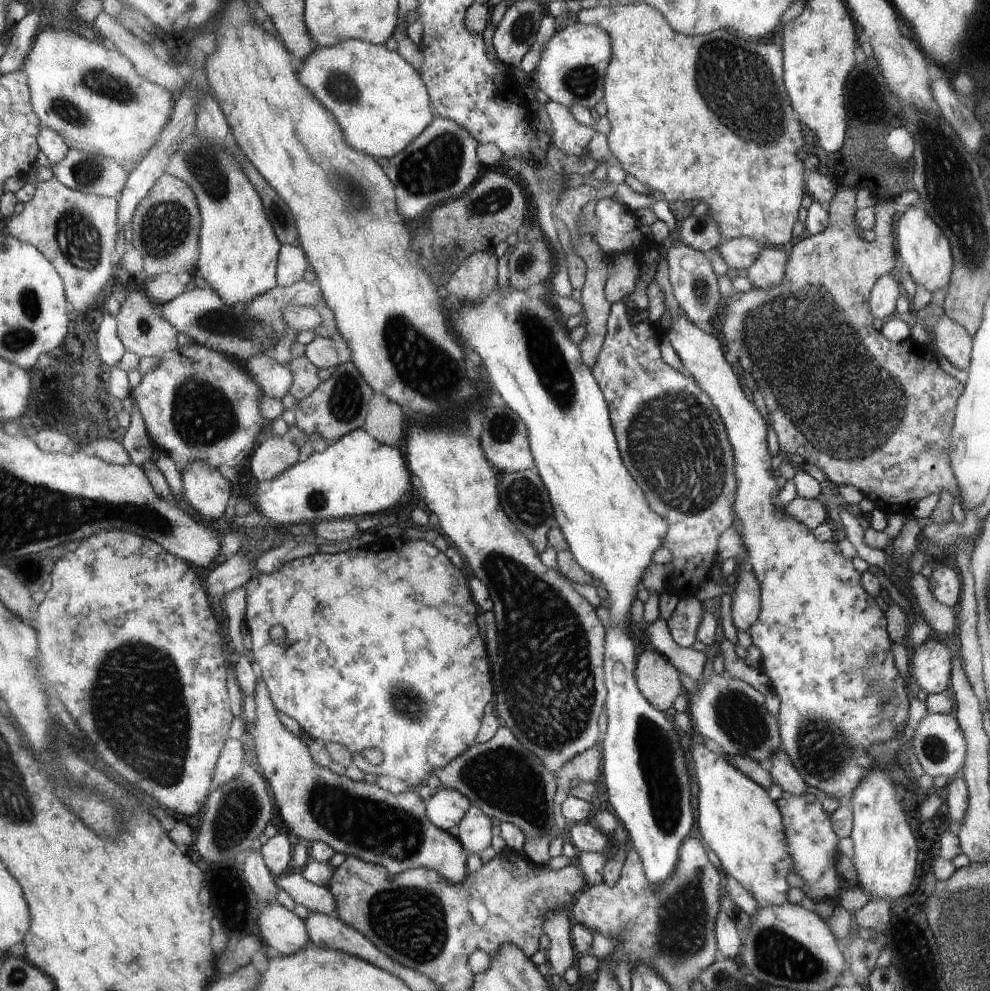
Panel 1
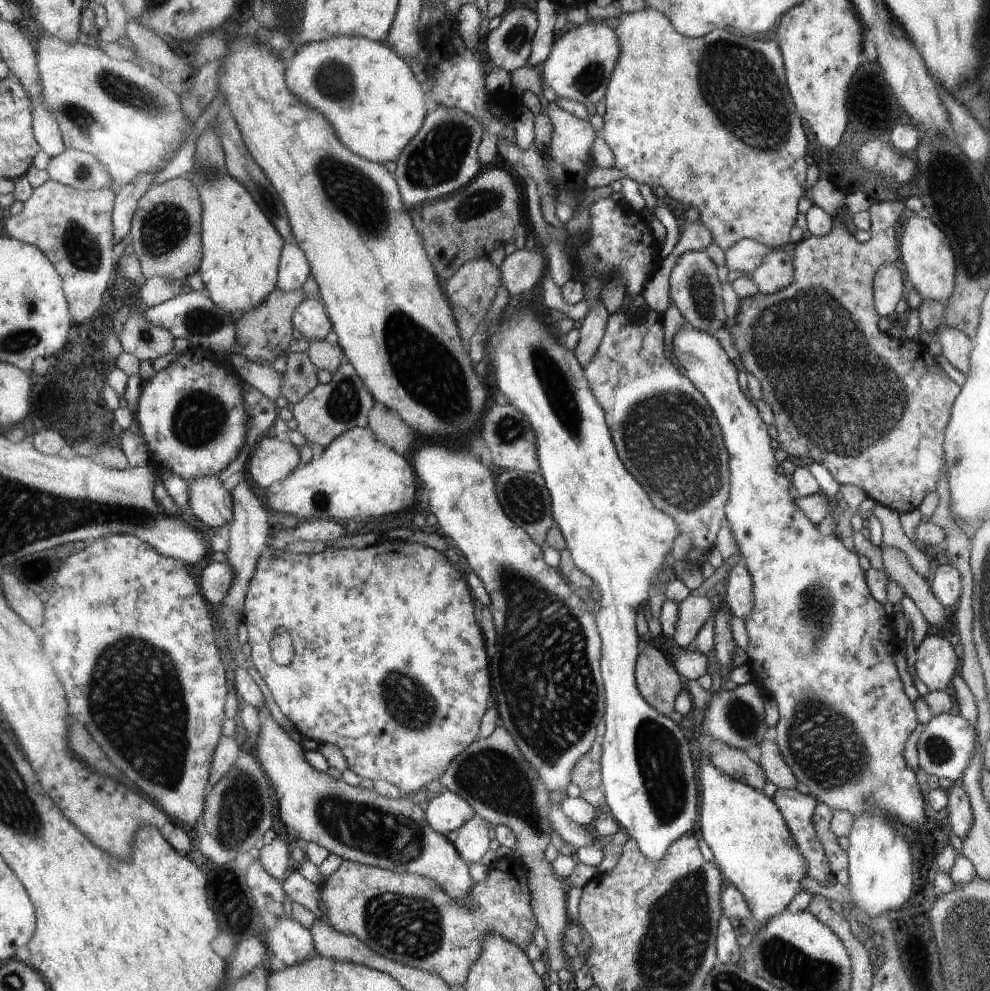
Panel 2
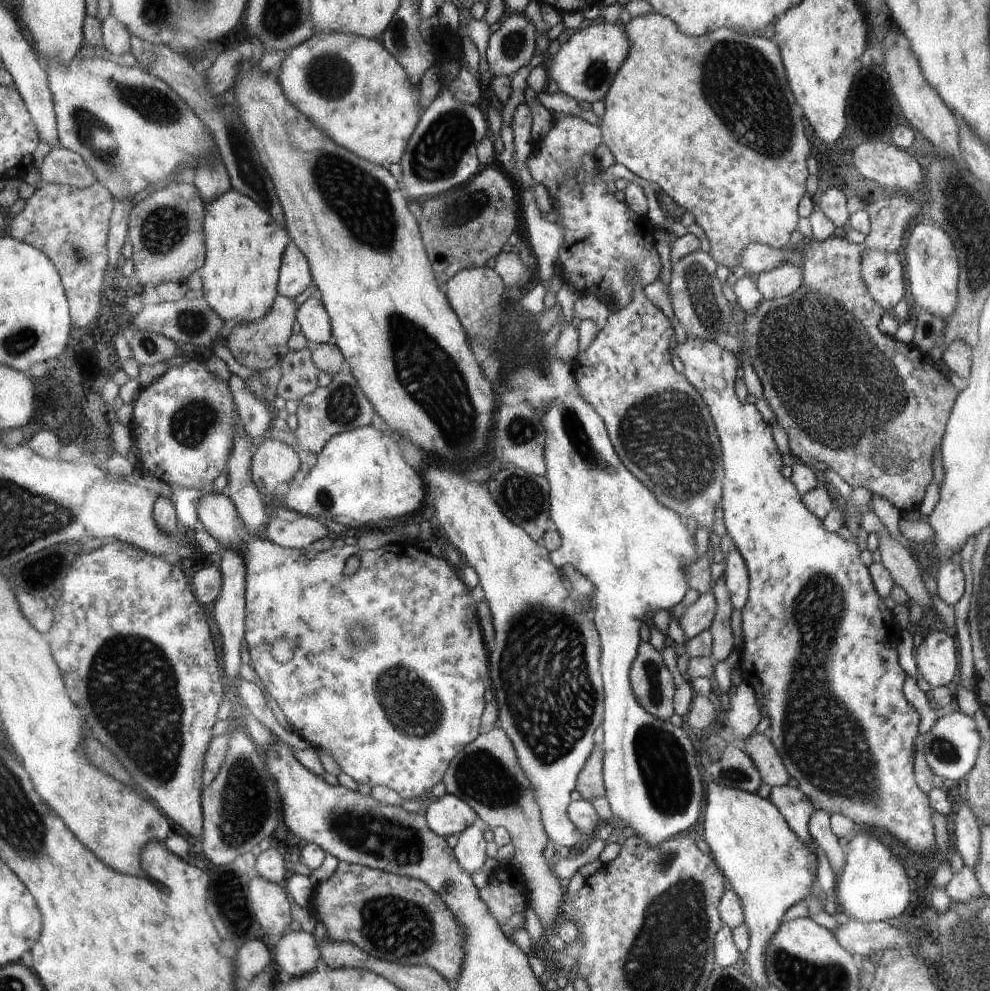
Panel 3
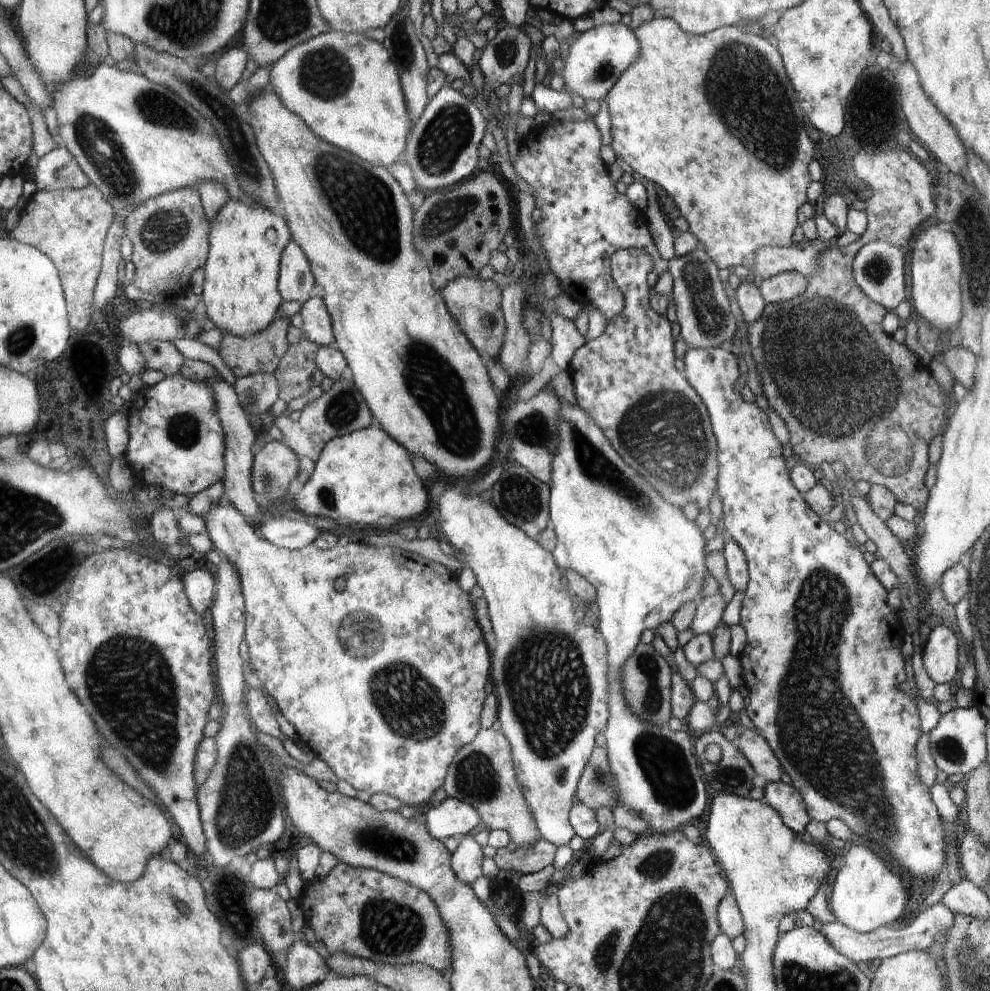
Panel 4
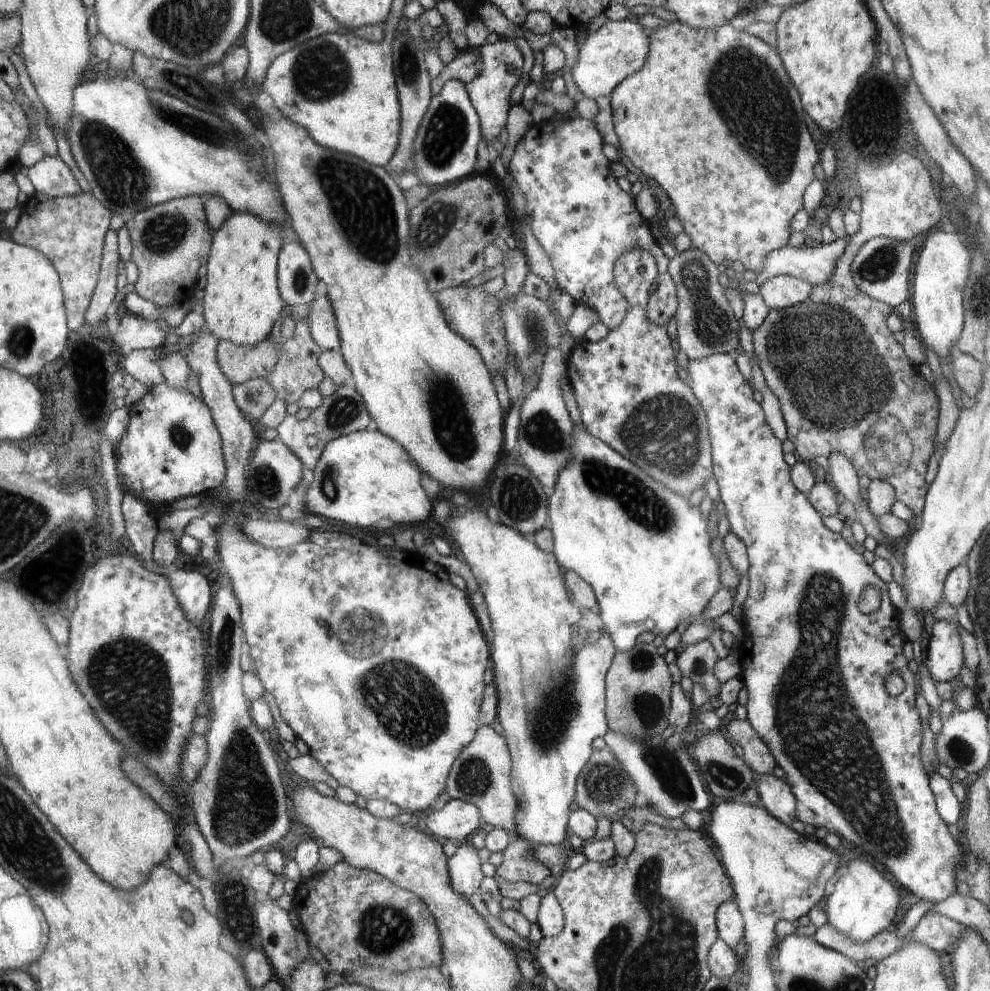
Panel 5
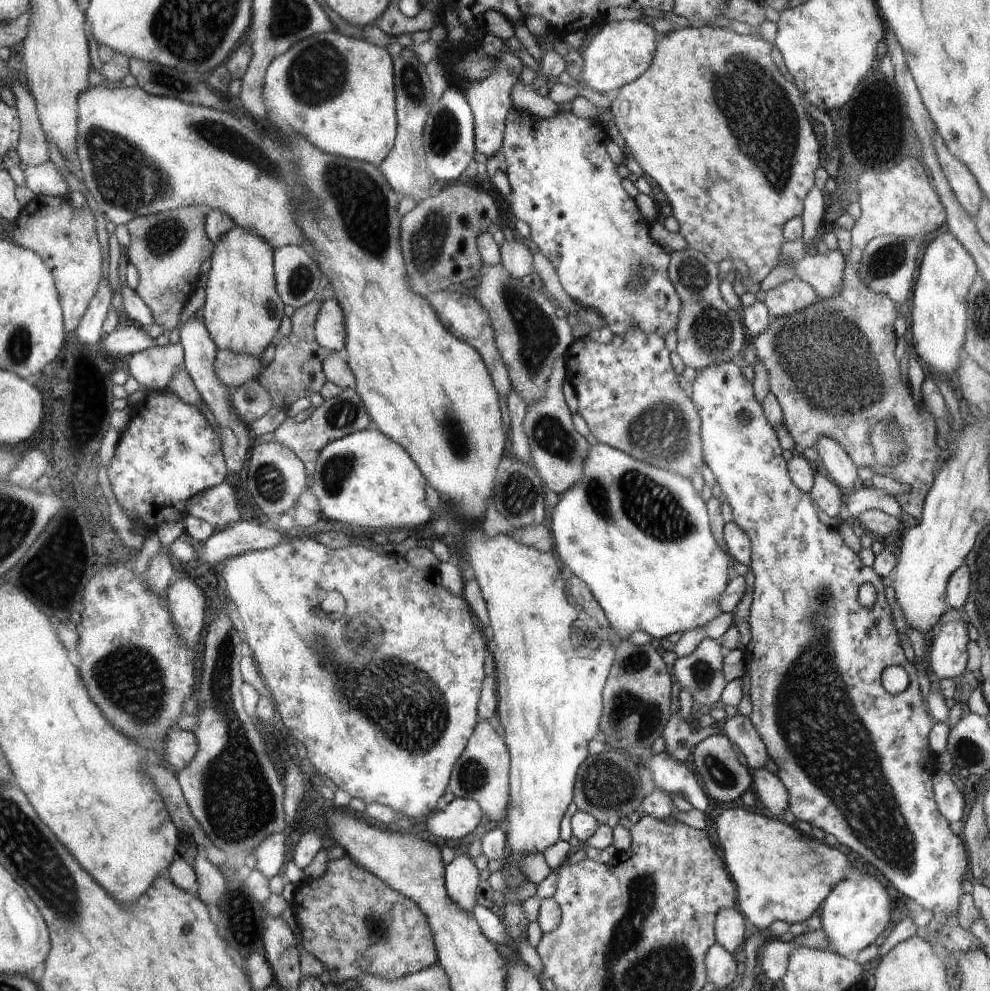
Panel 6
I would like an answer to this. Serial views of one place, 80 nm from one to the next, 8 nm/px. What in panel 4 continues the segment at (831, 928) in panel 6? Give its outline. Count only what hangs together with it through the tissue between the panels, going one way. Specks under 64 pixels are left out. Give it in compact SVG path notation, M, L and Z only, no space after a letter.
M863 844L852 845L847 854L838 862L839 872L832 886L830 910L838 922L858 932L872 932L878 926L892 925L902 916L906 894L900 876L893 873L892 866L872 849Z

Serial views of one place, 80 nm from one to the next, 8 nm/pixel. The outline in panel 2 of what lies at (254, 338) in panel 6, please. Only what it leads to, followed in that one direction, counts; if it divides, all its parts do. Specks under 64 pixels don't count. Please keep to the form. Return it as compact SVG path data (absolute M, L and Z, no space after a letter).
M195 164L189 178L196 186L202 200L201 244L203 258L198 273L204 283L207 296L224 313L241 316L262 305L269 295L277 290L277 275L284 240L270 219L254 202L252 195L232 178L228 172L216 173L209 169L201 169Z

